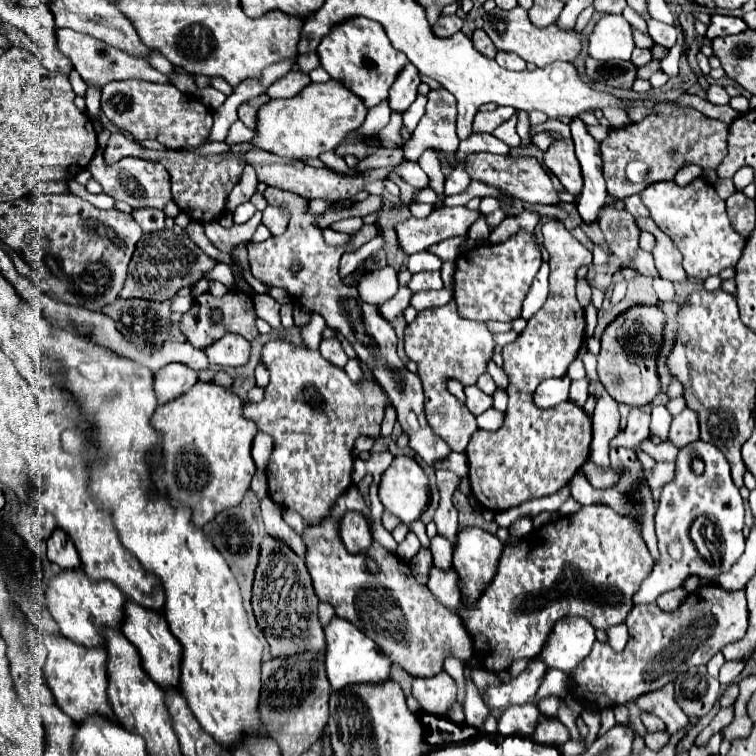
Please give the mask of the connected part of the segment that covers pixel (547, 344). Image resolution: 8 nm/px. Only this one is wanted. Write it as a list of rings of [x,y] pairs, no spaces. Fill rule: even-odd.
[[[549,219],[541,227],[543,231],[543,247],[549,253],[549,297],[545,305],[527,321],[527,327],[519,333],[519,337],[505,345],[502,357],[505,359],[502,369],[509,377],[509,405],[504,413],[503,425],[495,433],[487,433],[483,429],[477,429],[467,445],[467,459],[469,459],[469,479],[471,479],[471,493],[481,503],[481,507],[491,511],[503,511],[515,505],[521,505],[525,501],[547,497],[559,491],[571,477],[583,467],[583,463],[589,459],[589,447],[593,439],[593,427],[591,427],[591,415],[579,407],[573,405],[573,401],[563,401],[557,407],[551,409],[537,409],[533,403],[533,391],[535,387],[549,377],[563,377],[569,363],[575,359],[579,345],[585,337],[583,329],[583,307],[579,305],[575,297],[575,273],[581,265],[591,265],[593,255],[587,247],[583,247],[561,221]]]

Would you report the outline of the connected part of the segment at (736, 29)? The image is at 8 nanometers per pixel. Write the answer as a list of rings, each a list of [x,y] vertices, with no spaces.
[[[711,15],[711,23],[707,27],[705,37],[715,39],[719,35],[731,35],[731,33],[741,33],[745,31],[747,25],[743,23],[741,17],[727,17],[727,15]]]

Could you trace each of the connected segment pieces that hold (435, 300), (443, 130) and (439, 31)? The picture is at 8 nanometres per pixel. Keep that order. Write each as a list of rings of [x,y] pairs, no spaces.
[[[439,289],[439,291],[419,291],[415,293],[415,299],[413,299],[413,307],[417,311],[425,309],[425,307],[439,307],[439,305],[445,305],[447,301],[451,299],[451,293],[447,289]]]
[[[447,89],[429,91],[427,111],[421,117],[417,129],[413,131],[413,139],[403,147],[405,159],[418,161],[422,153],[430,148],[439,149],[445,155],[457,151],[457,107],[455,97]]]
[[[441,15],[439,21],[433,25],[433,31],[435,31],[435,35],[439,35],[439,37],[451,37],[451,35],[455,35],[457,31],[461,31],[461,27],[463,27],[463,19],[461,19],[459,15],[451,15],[451,17]]]

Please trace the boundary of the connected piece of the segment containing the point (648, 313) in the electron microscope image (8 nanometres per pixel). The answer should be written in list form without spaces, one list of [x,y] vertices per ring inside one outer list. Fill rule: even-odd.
[[[633,305],[623,311],[615,321],[611,321],[601,335],[601,353],[597,373],[603,387],[615,401],[623,401],[631,407],[647,405],[661,391],[661,379],[657,373],[657,357],[663,345],[661,337],[643,337],[639,341],[635,335],[663,335],[665,313],[657,305]]]

